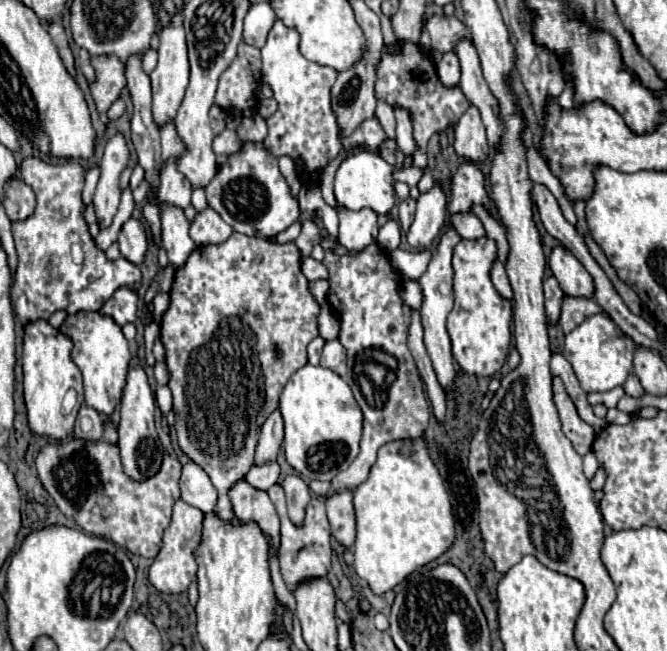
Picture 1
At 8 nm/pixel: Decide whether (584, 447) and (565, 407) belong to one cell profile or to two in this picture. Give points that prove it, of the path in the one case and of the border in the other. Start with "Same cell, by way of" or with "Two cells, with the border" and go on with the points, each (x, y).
Same cell, by way of (586, 441)

